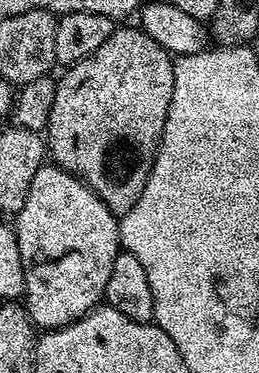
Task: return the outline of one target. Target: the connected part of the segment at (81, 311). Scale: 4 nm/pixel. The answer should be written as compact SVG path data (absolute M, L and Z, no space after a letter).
M43 163L36 175L32 175L28 199L17 213L16 221L18 246L26 268L24 304L35 326L42 331L63 329L90 310L99 308L106 295L108 275L112 275L112 263L120 251L116 214L80 178L56 164Z

